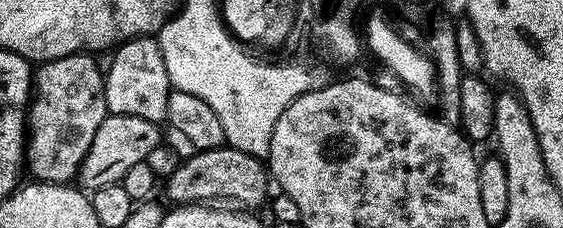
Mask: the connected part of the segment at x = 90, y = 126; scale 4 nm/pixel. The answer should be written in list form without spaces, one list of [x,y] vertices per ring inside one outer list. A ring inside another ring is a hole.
[[[85,51],[75,53],[74,55],[66,55],[62,59],[54,59],[53,61],[45,61],[35,70],[34,73],[34,92],[30,98],[30,104],[26,110],[26,169],[32,172],[37,182],[40,183],[68,183],[73,180],[80,172],[80,164],[82,159],[86,159],[86,151],[90,151],[90,143],[94,143],[94,135],[98,135],[98,127],[102,127],[102,123],[110,116],[108,112],[108,104],[106,103],[106,87],[104,79],[106,76],[102,65],[95,61],[91,52]]]

